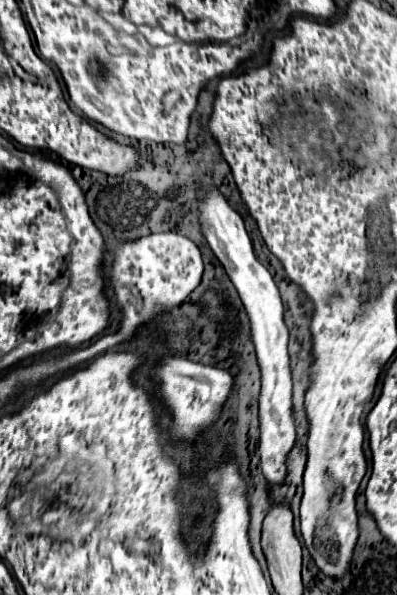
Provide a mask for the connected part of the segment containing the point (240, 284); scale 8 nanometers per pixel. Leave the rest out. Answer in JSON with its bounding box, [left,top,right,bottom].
[199,189,295,485]

